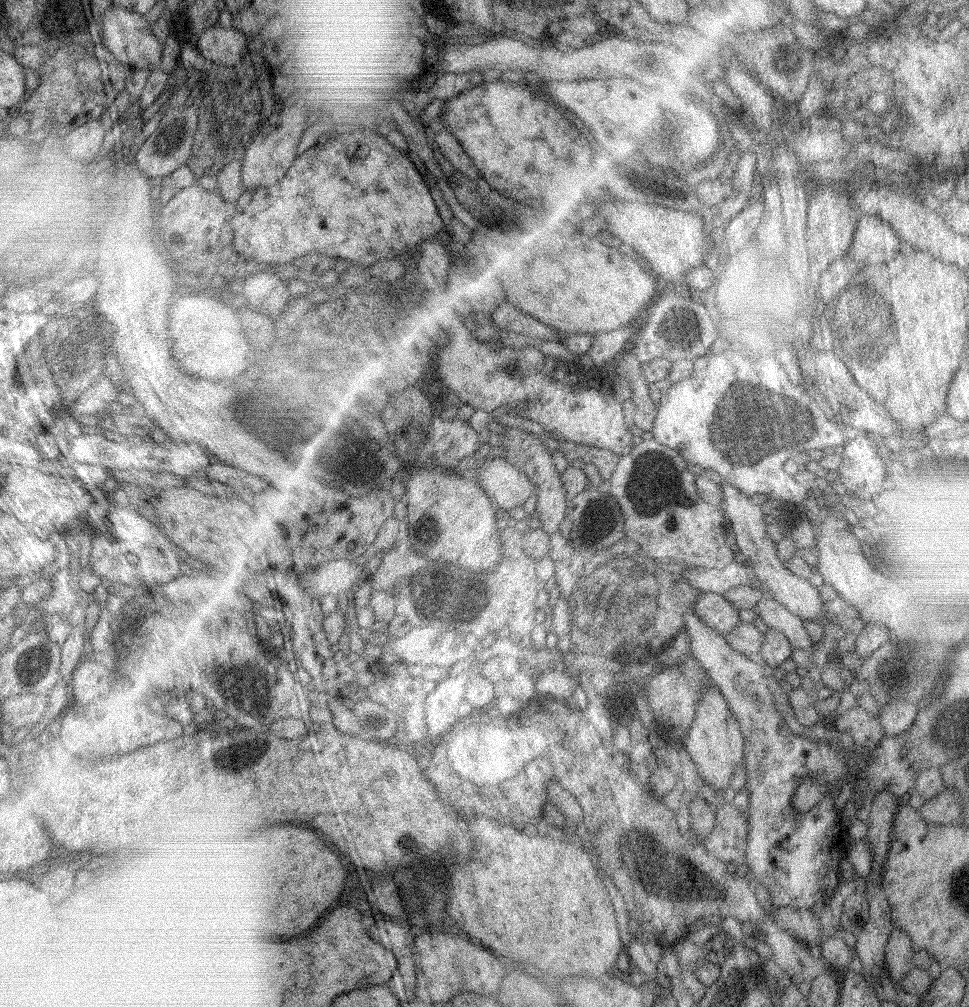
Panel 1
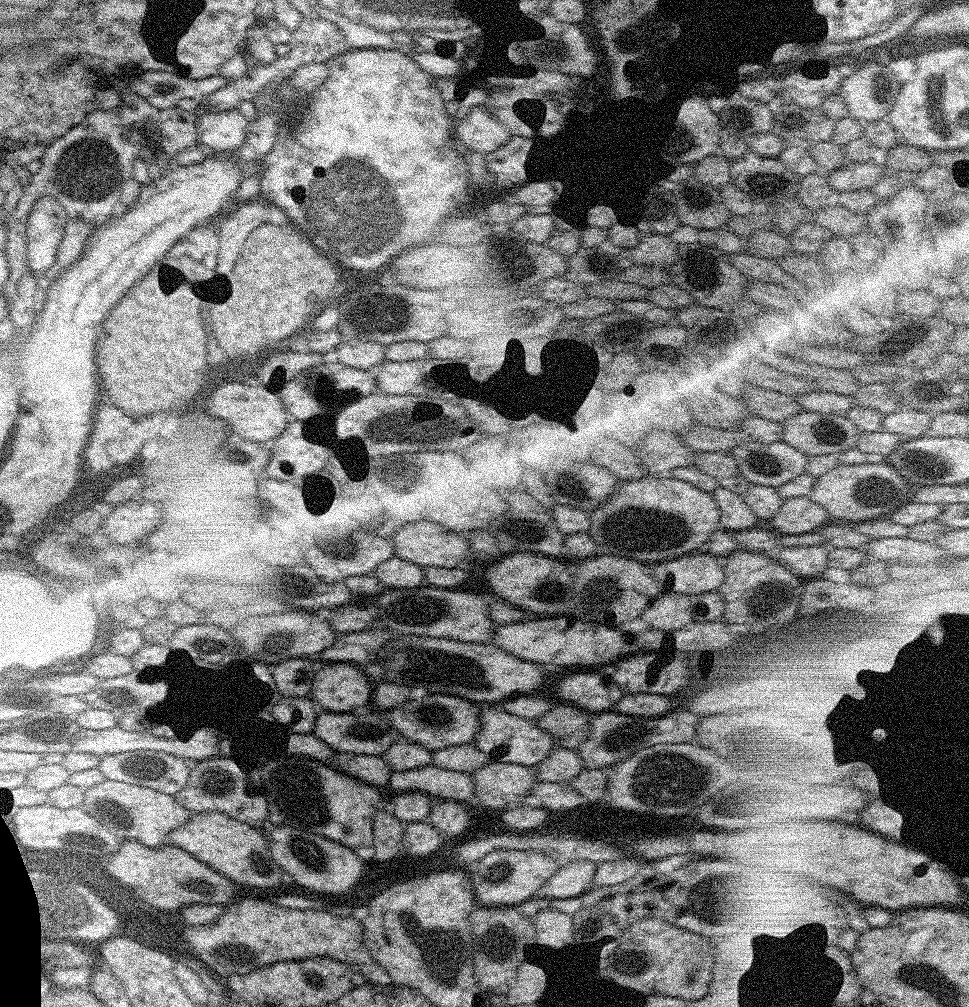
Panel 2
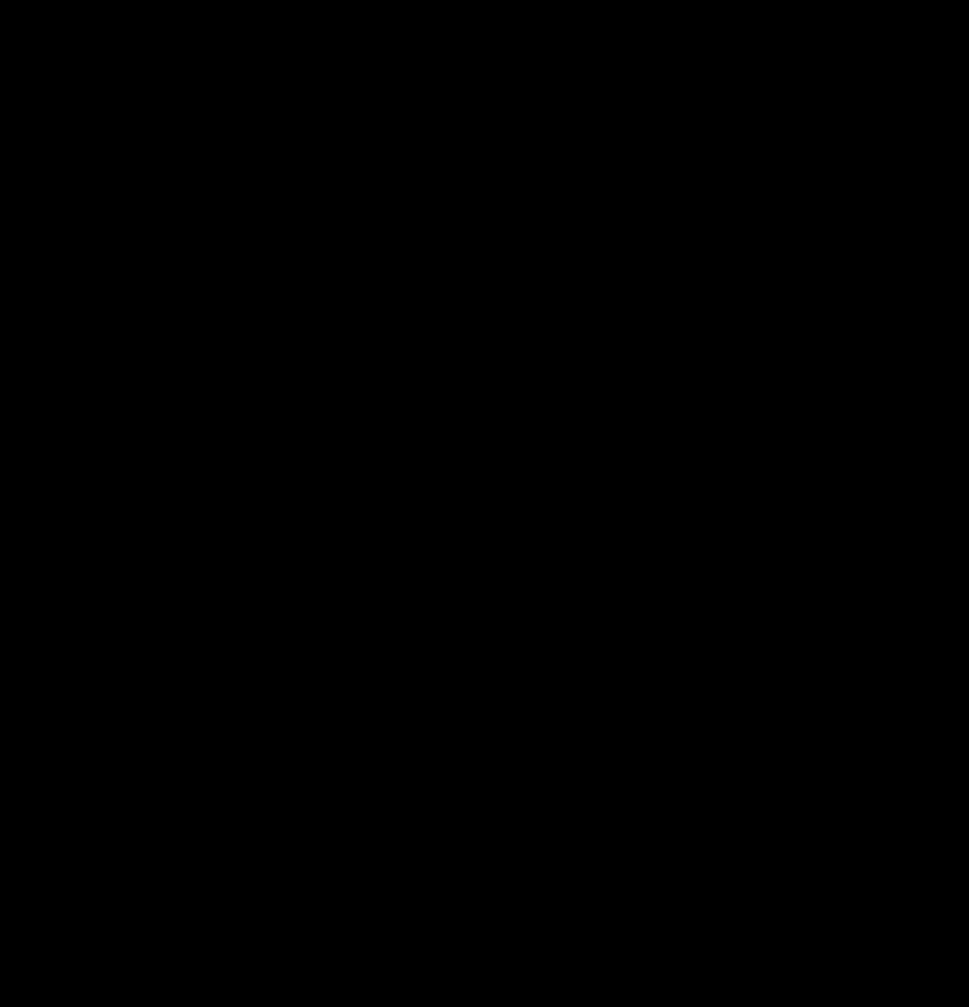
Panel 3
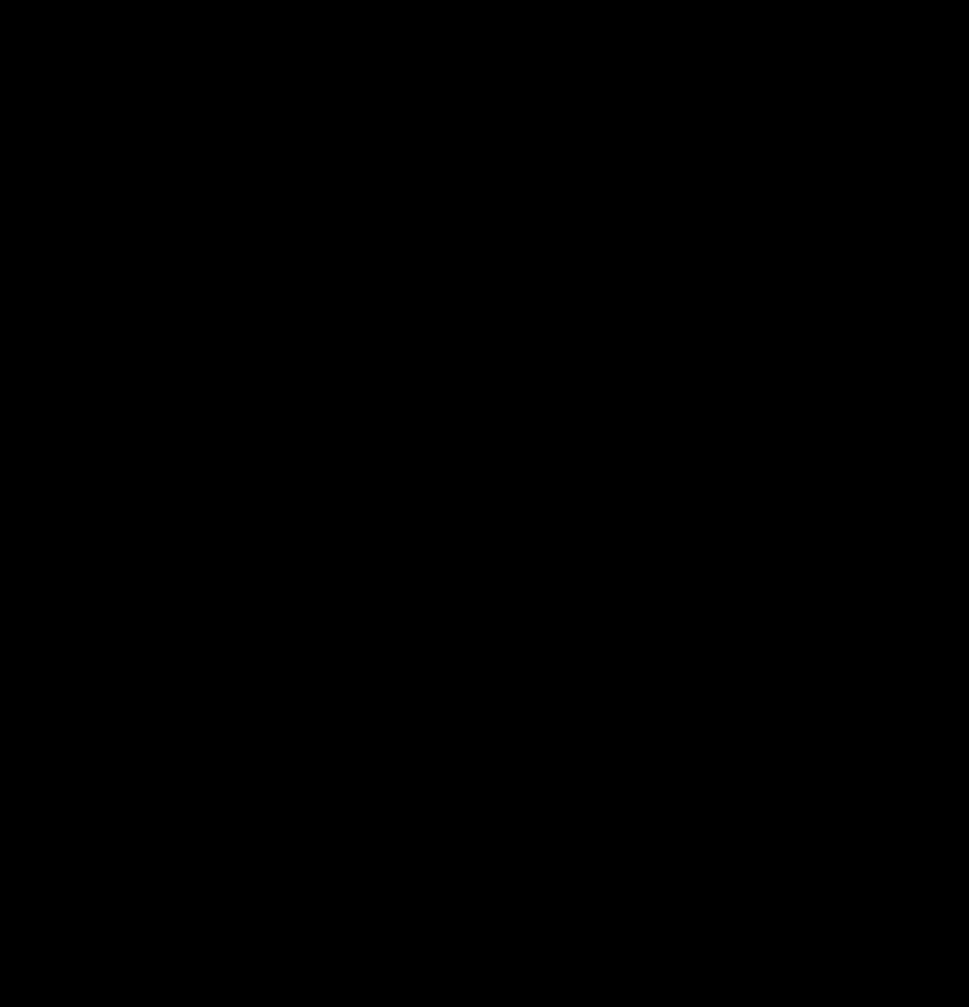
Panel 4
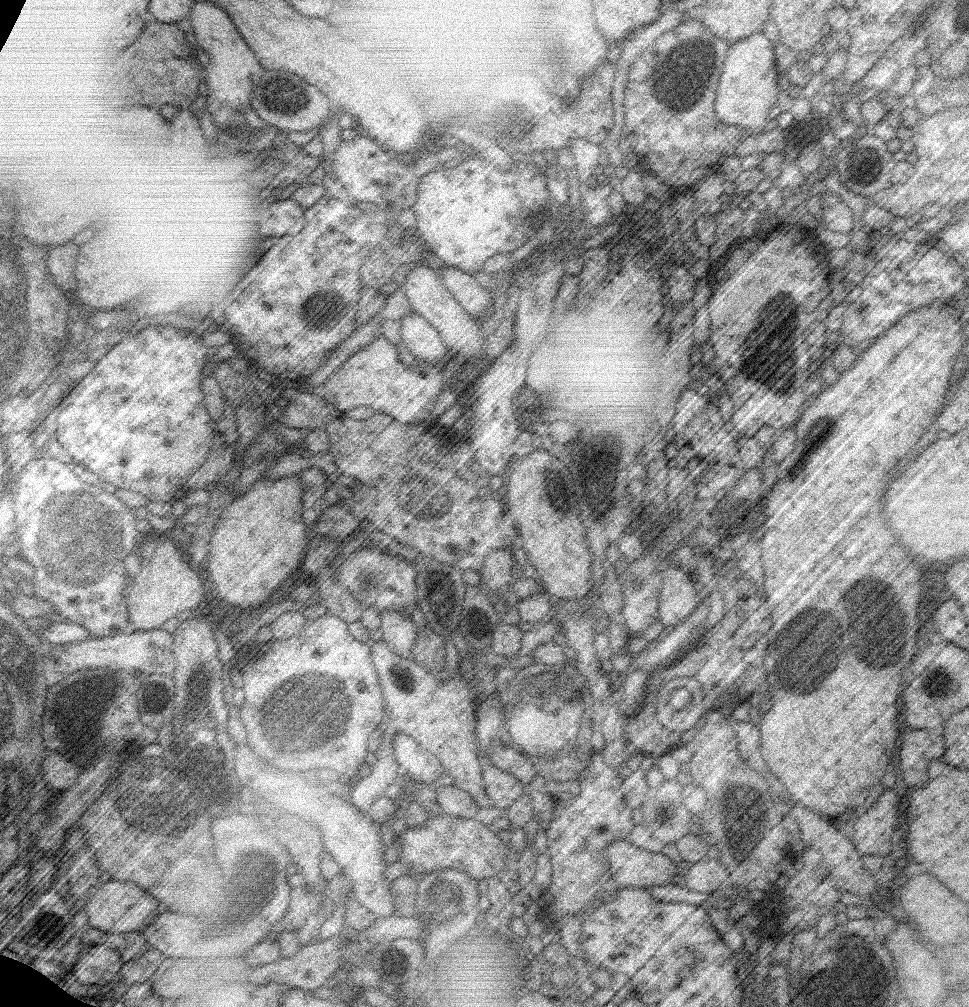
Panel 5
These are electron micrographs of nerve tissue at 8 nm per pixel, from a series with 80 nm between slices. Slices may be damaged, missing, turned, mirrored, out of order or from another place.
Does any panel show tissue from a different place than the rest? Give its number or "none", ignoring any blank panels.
2

